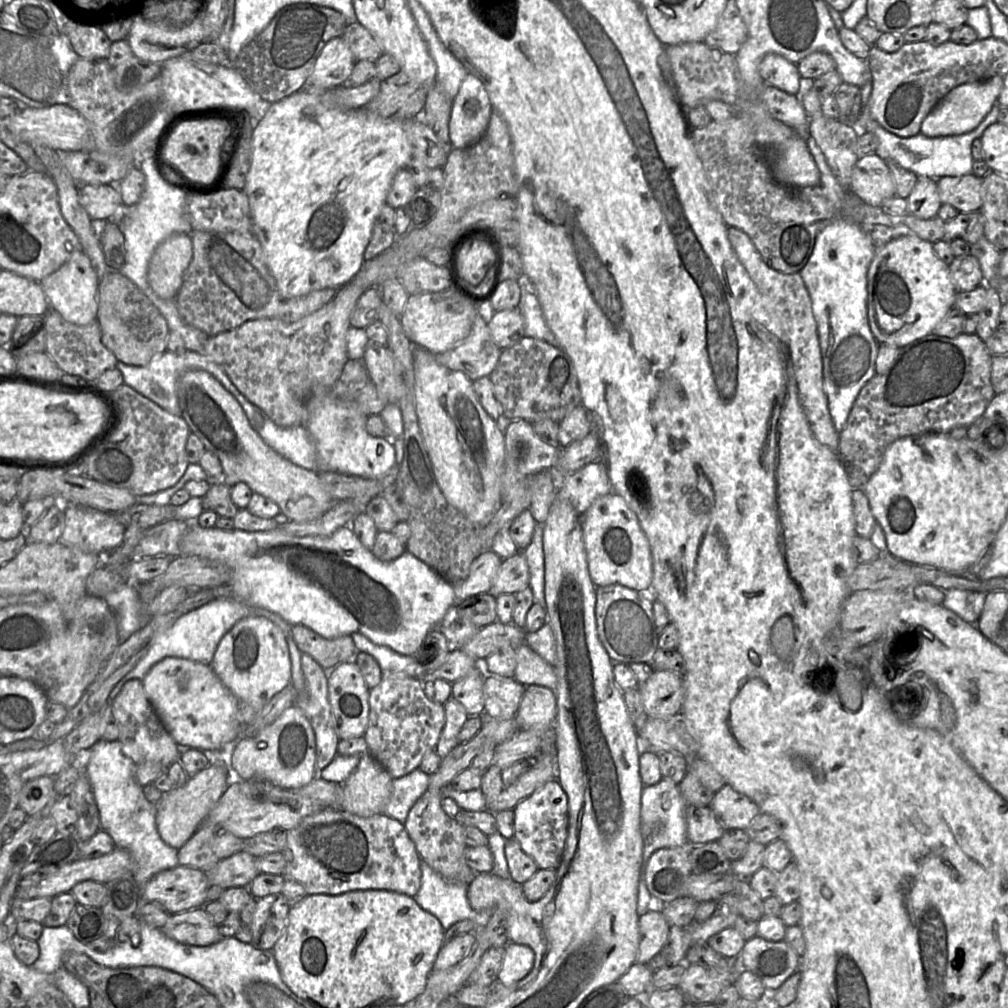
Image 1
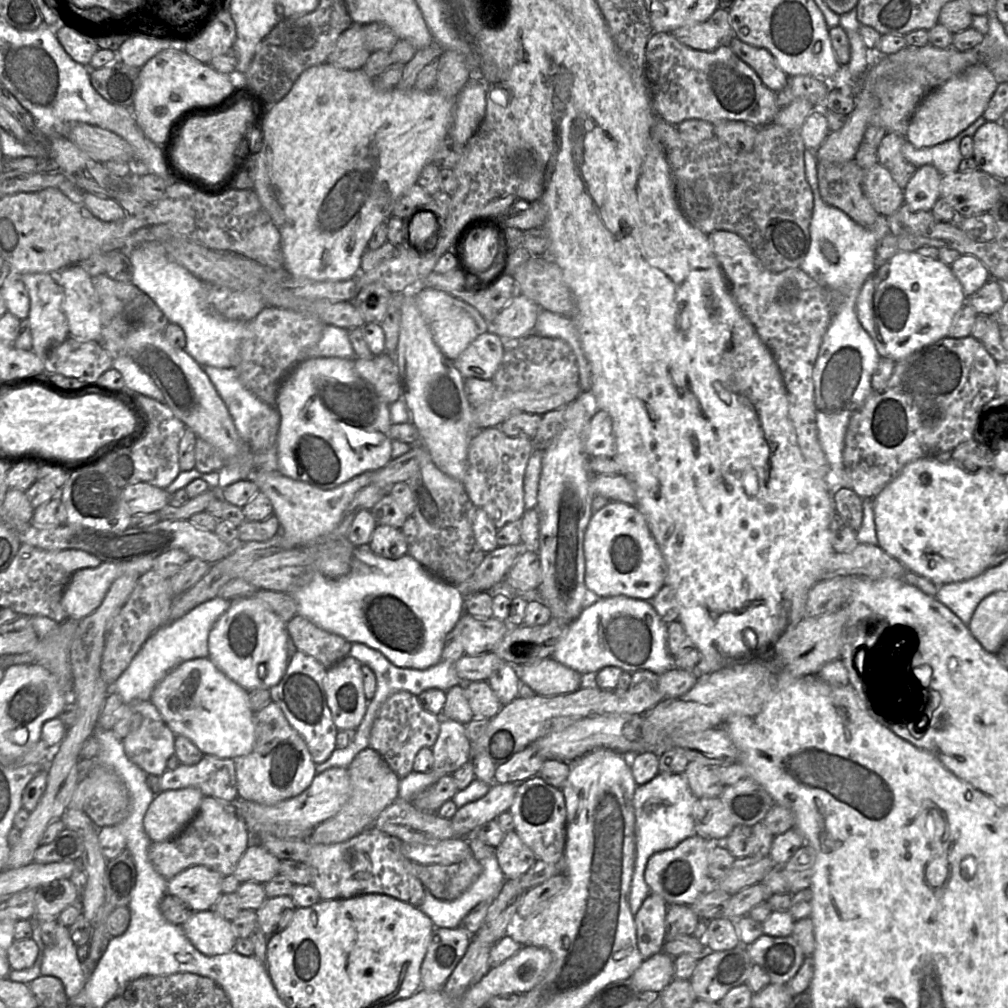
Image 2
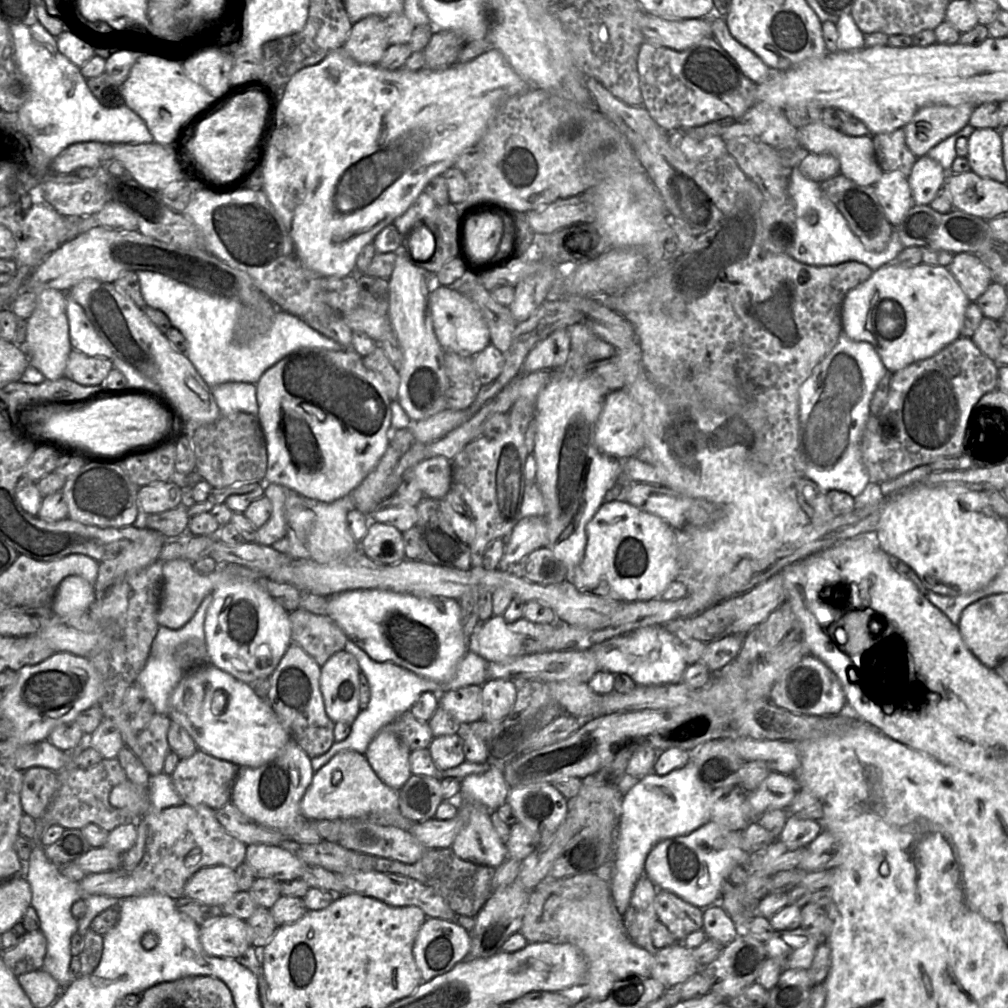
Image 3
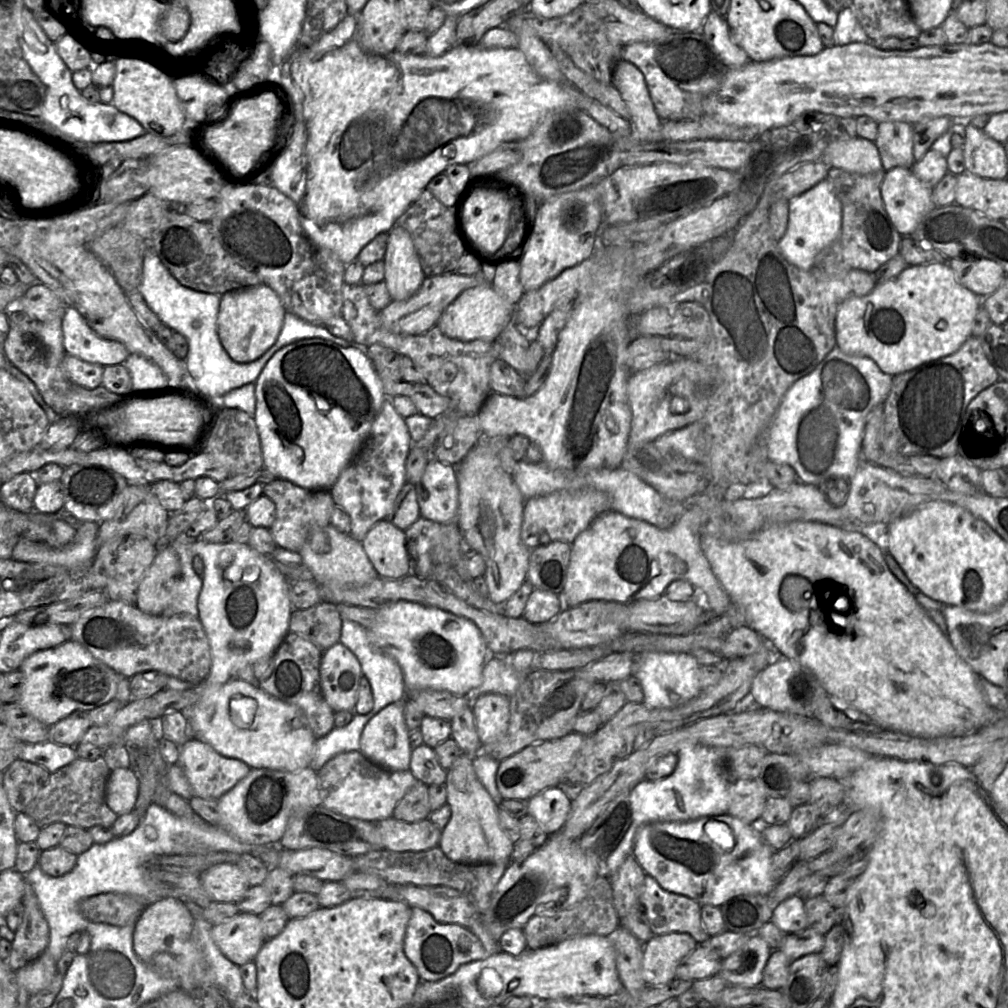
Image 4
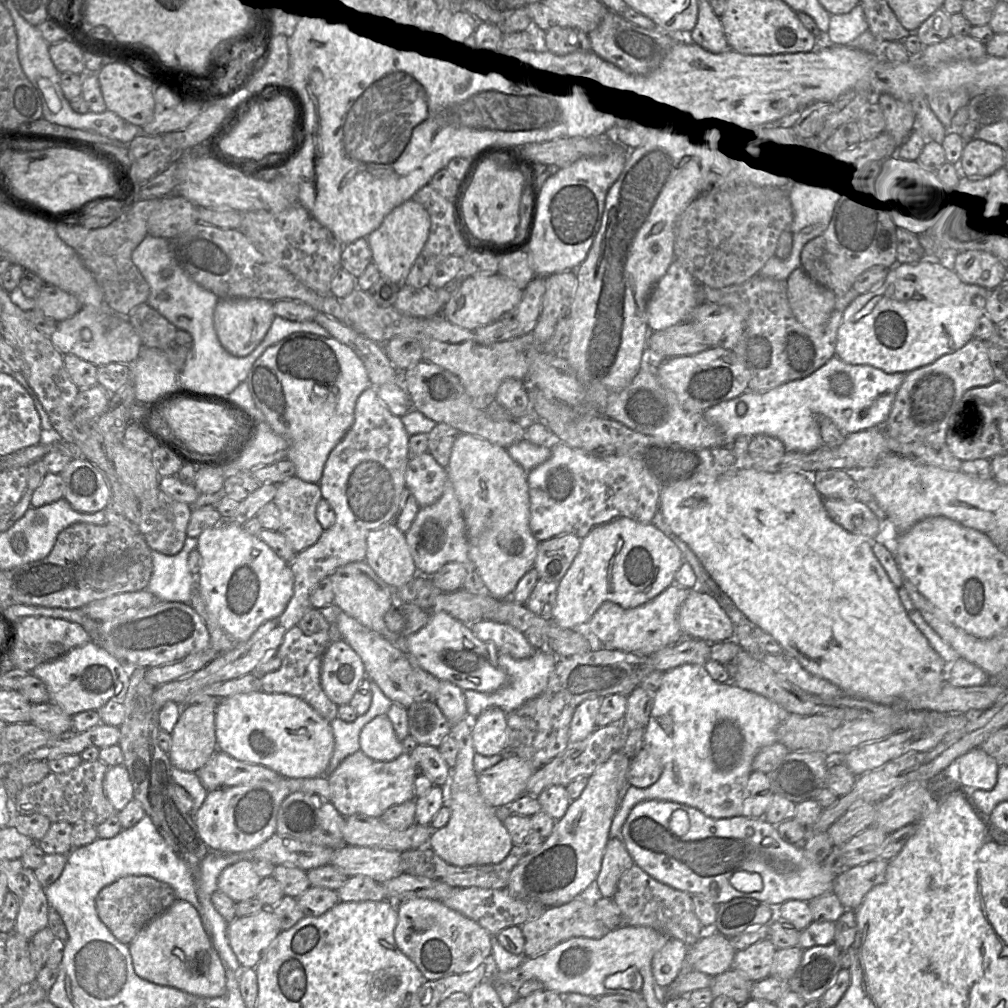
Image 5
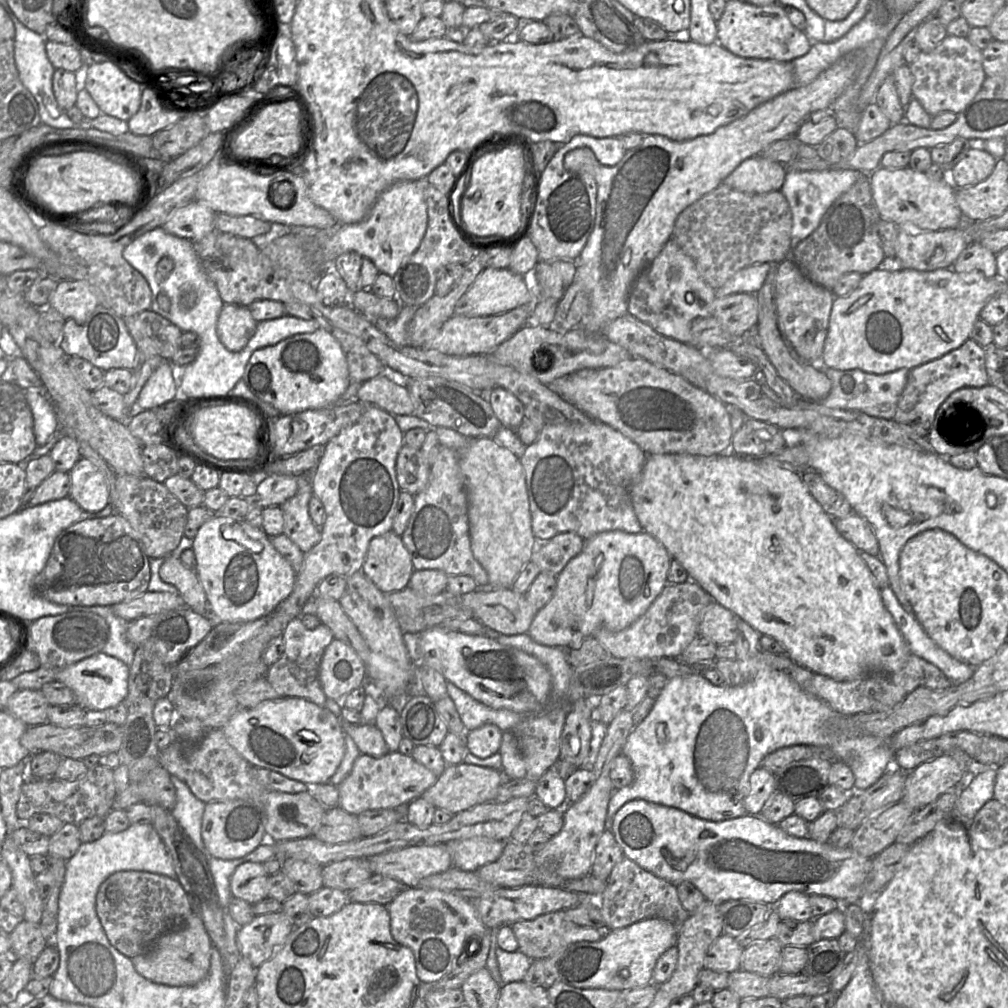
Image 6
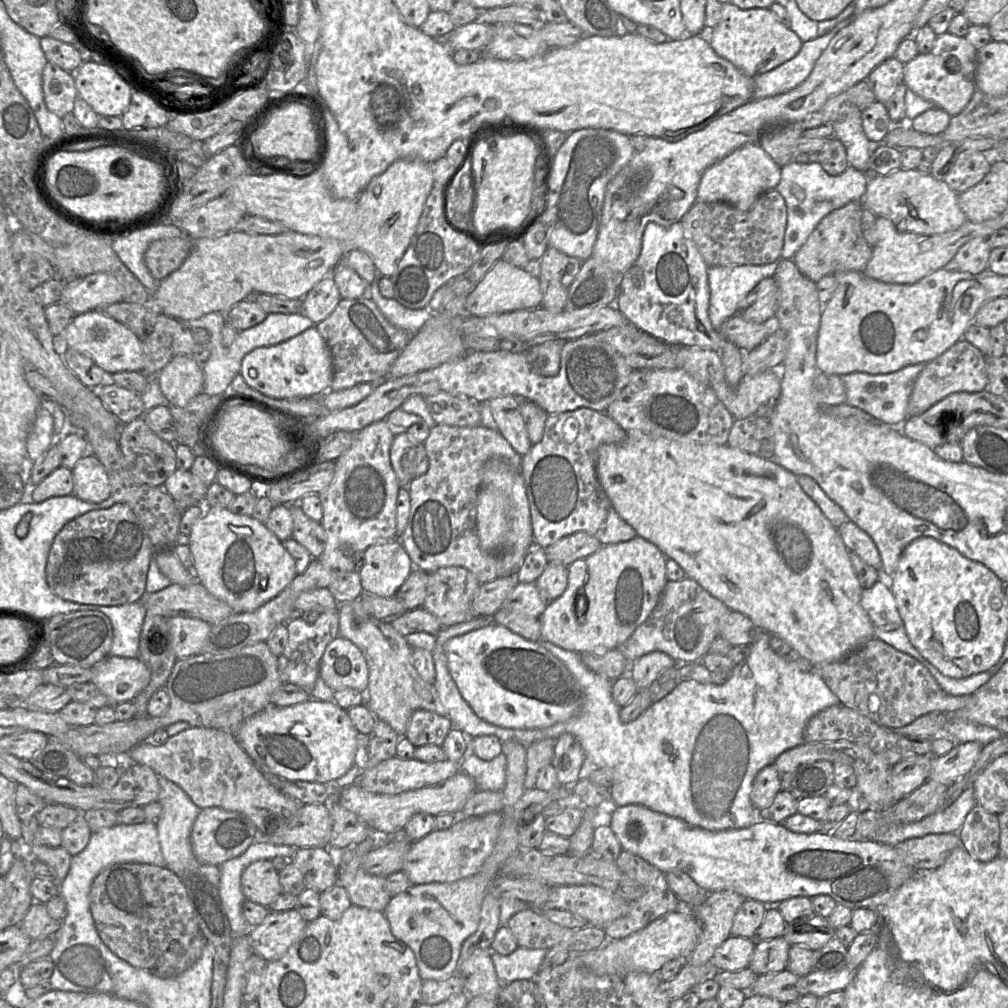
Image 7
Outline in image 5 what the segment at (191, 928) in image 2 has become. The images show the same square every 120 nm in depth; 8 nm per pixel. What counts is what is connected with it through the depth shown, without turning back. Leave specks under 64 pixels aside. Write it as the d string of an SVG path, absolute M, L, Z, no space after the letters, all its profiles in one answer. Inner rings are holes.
M263 909L228 923L227 938L242 968L250 969L259 964L281 931L279 920L272 910Z

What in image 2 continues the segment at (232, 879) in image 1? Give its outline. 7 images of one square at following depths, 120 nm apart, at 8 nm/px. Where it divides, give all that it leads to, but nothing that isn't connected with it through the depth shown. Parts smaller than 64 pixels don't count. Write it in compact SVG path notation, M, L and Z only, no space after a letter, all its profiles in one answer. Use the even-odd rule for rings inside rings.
M251 842L240 858L233 875L242 883L264 884L279 874L280 860L264 847Z

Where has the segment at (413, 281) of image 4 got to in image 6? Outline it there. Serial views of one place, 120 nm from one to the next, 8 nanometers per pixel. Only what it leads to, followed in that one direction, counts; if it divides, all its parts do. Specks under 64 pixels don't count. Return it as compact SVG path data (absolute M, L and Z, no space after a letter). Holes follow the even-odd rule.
M400 181L386 189L377 199L368 216L355 224L338 225L324 242L324 264L332 269L335 259L347 252L368 258L379 273L393 277L402 262L419 247L427 228L428 215L424 181Z

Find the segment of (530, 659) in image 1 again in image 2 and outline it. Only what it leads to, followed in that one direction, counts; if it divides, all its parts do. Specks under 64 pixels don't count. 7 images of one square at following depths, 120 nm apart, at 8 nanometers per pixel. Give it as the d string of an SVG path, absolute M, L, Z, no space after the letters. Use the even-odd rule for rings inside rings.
M553 658L515 668L520 681L540 696L569 694L584 686L582 674Z

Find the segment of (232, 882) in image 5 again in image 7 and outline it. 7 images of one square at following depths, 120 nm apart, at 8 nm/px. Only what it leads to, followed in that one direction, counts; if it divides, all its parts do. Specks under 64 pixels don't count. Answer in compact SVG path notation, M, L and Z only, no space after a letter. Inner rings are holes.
M260 860L250 864L241 876L242 892L246 900L268 907L282 888L277 871L271 860Z

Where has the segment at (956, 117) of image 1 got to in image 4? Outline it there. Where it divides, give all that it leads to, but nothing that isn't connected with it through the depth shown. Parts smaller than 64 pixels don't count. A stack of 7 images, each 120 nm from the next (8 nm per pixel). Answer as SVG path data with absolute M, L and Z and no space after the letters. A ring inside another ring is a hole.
M939 116L923 118L912 124L913 155L915 162L920 160L931 149L932 144L949 130L952 123L952 118Z

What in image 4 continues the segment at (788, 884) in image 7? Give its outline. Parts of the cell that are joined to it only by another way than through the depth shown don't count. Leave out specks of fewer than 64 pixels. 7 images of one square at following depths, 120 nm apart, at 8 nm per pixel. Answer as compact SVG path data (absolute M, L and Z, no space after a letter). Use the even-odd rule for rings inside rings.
M728 814L704 816L684 822L646 823L638 829L633 846L633 856L637 862L663 889L685 895L700 905L716 907L738 895L769 895L780 881L773 877L772 857L775 852L764 841L759 824L748 824Z

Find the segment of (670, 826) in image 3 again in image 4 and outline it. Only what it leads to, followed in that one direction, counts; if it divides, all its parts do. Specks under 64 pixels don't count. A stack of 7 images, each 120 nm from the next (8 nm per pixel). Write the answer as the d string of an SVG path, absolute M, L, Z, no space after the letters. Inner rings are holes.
M692 745L678 751L678 763L675 770L667 777L659 780L643 779L637 783L629 794L631 807L631 825L617 848L605 860L603 872L610 876L614 874L622 865L625 859L633 855L633 846L638 829L646 823L670 822L670 821L691 821L704 816L715 816L727 814L730 804L729 784L725 781L717 770L718 749L723 747Z

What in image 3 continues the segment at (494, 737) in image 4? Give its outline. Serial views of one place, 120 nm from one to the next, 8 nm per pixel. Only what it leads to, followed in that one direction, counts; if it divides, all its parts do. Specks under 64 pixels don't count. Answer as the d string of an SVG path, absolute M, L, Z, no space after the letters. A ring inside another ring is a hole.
M487 679L482 684L483 720L499 721L512 710L518 688L509 679Z

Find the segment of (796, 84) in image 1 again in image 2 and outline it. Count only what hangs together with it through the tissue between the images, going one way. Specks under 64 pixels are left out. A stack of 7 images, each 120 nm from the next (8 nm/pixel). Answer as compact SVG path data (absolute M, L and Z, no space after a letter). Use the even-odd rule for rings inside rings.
M737 37L730 41L728 47L757 73L770 90L777 93L787 86L789 76L779 68L769 51L746 44Z

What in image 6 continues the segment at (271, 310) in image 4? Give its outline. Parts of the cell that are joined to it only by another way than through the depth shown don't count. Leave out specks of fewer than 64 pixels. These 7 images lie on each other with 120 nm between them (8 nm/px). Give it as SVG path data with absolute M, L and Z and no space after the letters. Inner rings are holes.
M224 304L218 317L217 334L228 350L239 352L253 336L257 324L248 307Z

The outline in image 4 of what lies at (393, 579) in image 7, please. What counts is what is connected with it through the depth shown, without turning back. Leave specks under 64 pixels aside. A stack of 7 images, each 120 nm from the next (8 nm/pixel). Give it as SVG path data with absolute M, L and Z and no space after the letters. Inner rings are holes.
M389 520L376 523L361 543L379 577L400 579L411 573L405 531Z

